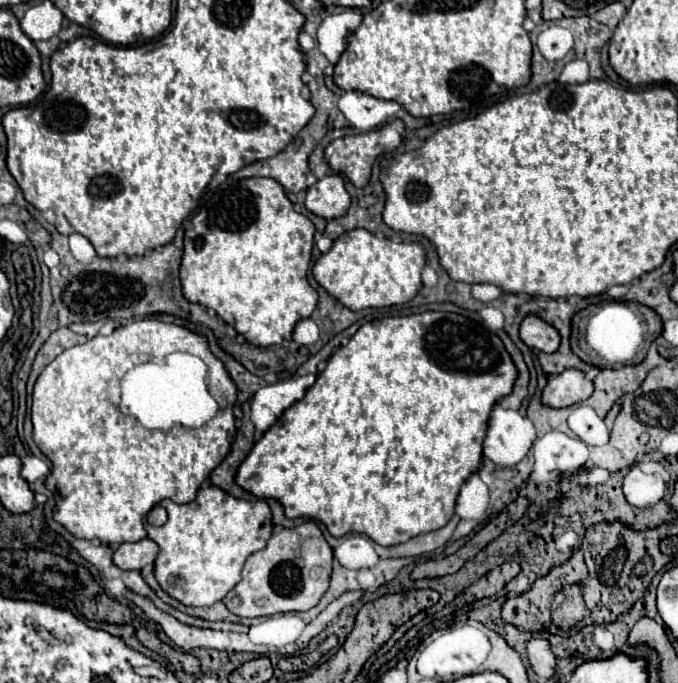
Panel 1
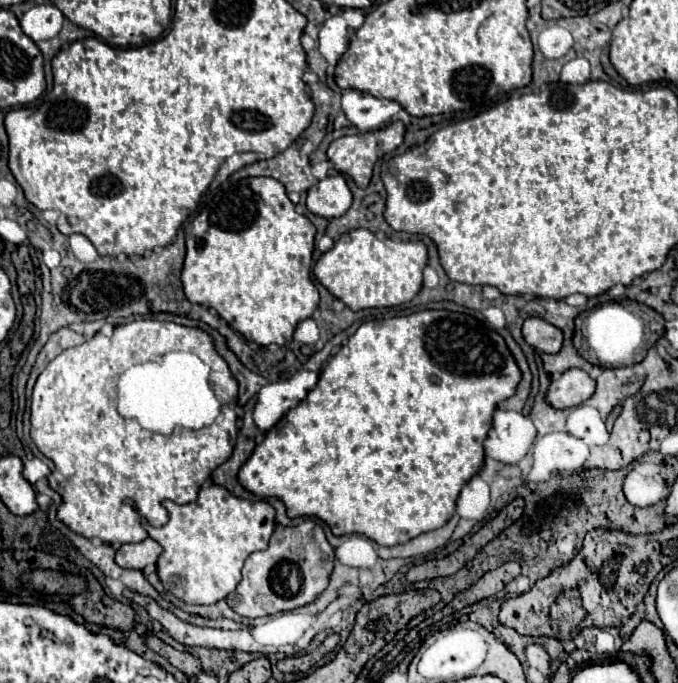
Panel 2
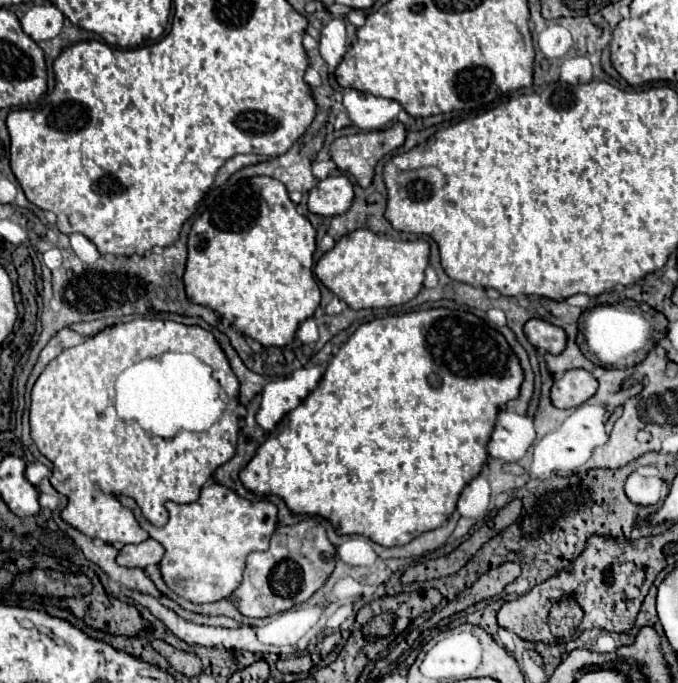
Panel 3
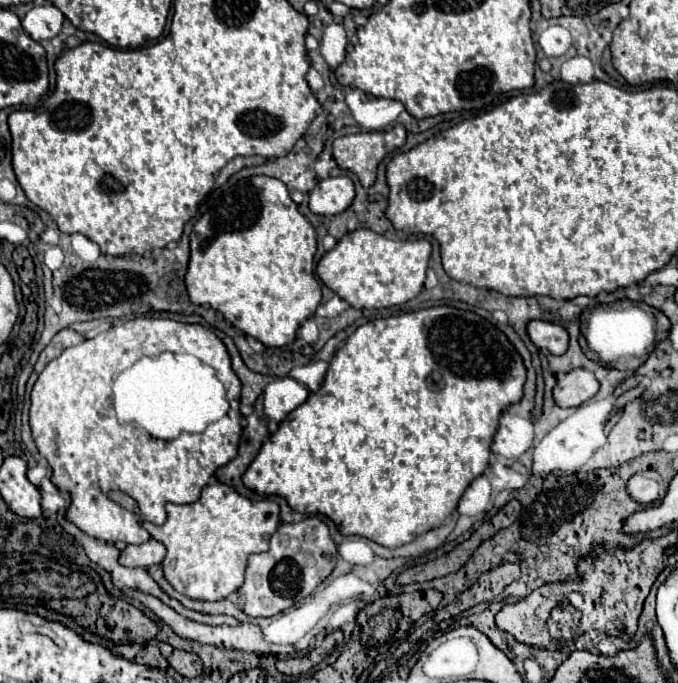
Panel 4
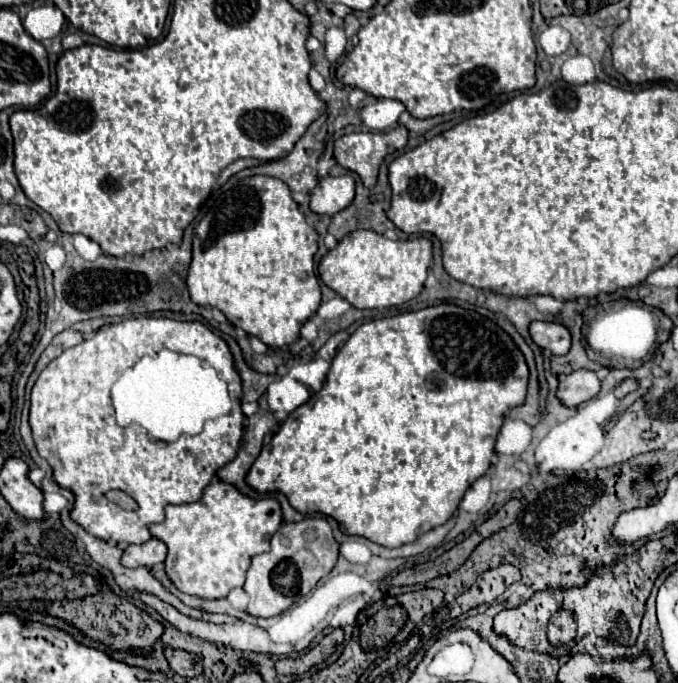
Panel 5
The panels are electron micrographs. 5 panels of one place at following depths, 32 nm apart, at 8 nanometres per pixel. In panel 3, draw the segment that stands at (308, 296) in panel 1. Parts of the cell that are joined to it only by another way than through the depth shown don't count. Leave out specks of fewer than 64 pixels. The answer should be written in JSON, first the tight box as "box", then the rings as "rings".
{"box":[184,176,320,346],"rings":[[[252,176],[228,188],[206,194],[206,210],[196,218],[188,236],[188,262],[184,286],[190,302],[208,306],[226,318],[244,336],[258,340],[262,346],[286,346],[294,340],[298,326],[308,320],[320,304],[320,288],[312,274],[316,230],[296,212],[284,184],[270,176]]]}

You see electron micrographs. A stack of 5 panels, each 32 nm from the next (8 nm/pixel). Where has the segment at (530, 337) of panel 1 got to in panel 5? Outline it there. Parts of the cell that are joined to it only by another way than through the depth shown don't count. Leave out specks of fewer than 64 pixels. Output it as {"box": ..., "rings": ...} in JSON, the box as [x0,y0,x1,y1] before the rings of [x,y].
{"box":[530,322,572,354],"rings":[[[532,322],[530,336],[540,348],[550,348],[552,354],[566,354],[572,346],[568,328],[556,322]]]}

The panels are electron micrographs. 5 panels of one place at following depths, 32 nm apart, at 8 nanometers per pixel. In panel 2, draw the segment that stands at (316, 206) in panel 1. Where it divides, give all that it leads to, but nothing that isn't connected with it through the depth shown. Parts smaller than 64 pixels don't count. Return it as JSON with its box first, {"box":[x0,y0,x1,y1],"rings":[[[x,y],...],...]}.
{"box":[306,174,352,218],"rings":[[[342,174],[326,176],[308,190],[306,206],[312,214],[318,216],[324,218],[342,216],[350,208],[350,204],[352,204],[352,192]]]}

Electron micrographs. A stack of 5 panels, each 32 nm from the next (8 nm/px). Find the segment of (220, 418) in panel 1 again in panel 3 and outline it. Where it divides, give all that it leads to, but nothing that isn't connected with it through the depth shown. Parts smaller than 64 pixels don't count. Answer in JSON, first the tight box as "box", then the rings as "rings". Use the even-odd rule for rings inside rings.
{"box":[30,316,240,544],"rings":[[[142,316],[116,324],[108,332],[88,338],[84,344],[66,348],[38,376],[30,406],[32,440],[40,454],[52,462],[52,486],[68,496],[62,520],[82,534],[100,538],[108,544],[140,544],[148,540],[148,532],[138,524],[132,510],[118,502],[116,494],[134,498],[142,516],[154,526],[164,524],[164,504],[168,500],[176,504],[196,502],[204,482],[218,466],[236,454],[240,432],[240,418],[236,414],[238,392],[240,382],[216,336],[200,326],[184,326],[172,320]],[[164,352],[188,352],[198,356],[214,370],[214,378],[222,384],[226,400],[224,416],[208,430],[182,430],[174,438],[160,438],[142,430],[136,422],[124,422],[116,416],[114,386],[120,372],[148,356],[162,356]]]}

